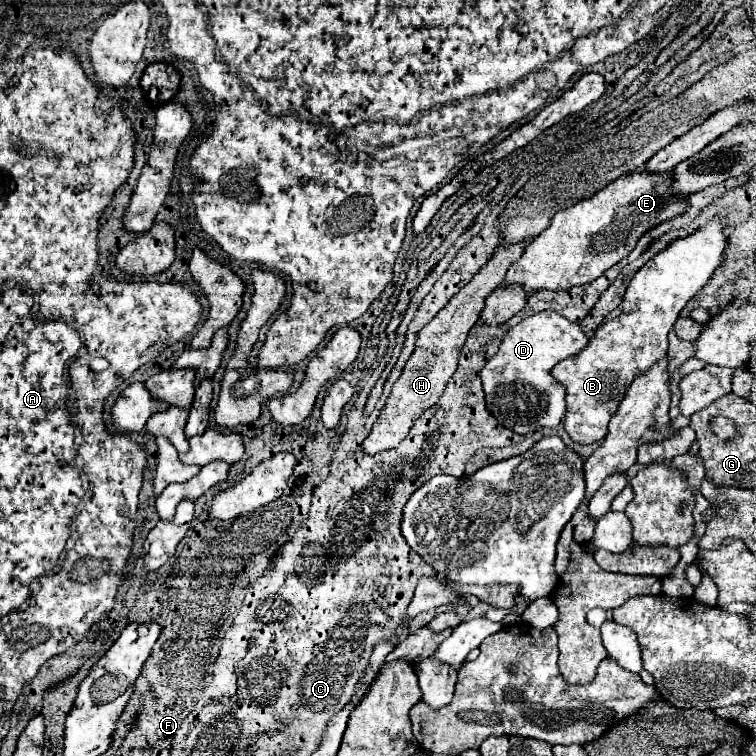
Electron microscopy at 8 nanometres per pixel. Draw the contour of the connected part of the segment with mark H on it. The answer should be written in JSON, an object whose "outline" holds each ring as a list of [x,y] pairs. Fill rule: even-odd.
{"outline":[[[512,243],[512,245],[500,247],[490,257],[490,261],[480,269],[480,273],[476,273],[472,277],[472,281],[466,287],[462,287],[450,299],[450,303],[418,333],[416,349],[414,349],[412,357],[408,359],[400,379],[396,381],[396,385],[392,389],[392,395],[390,395],[390,399],[386,403],[386,409],[380,413],[378,421],[372,427],[370,437],[362,445],[364,453],[376,455],[380,451],[394,449],[408,435],[408,431],[412,429],[416,419],[442,397],[442,393],[446,389],[446,383],[450,381],[450,377],[456,371],[458,355],[460,355],[460,349],[464,347],[468,331],[476,325],[476,321],[480,317],[480,311],[484,309],[486,297],[496,287],[502,285],[502,281],[506,277],[506,271],[510,269],[510,265],[514,261],[520,259],[520,255],[524,253],[524,247],[526,247],[526,243]]]}

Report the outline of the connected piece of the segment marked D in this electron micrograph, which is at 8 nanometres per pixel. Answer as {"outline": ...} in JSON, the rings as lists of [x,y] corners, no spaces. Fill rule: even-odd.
{"outline":[[[540,311],[522,319],[502,339],[498,353],[482,369],[482,385],[488,411],[514,433],[526,435],[538,427],[556,427],[564,413],[564,387],[550,375],[556,363],[580,353],[588,345],[588,337],[578,323],[568,321],[556,311]]]}

